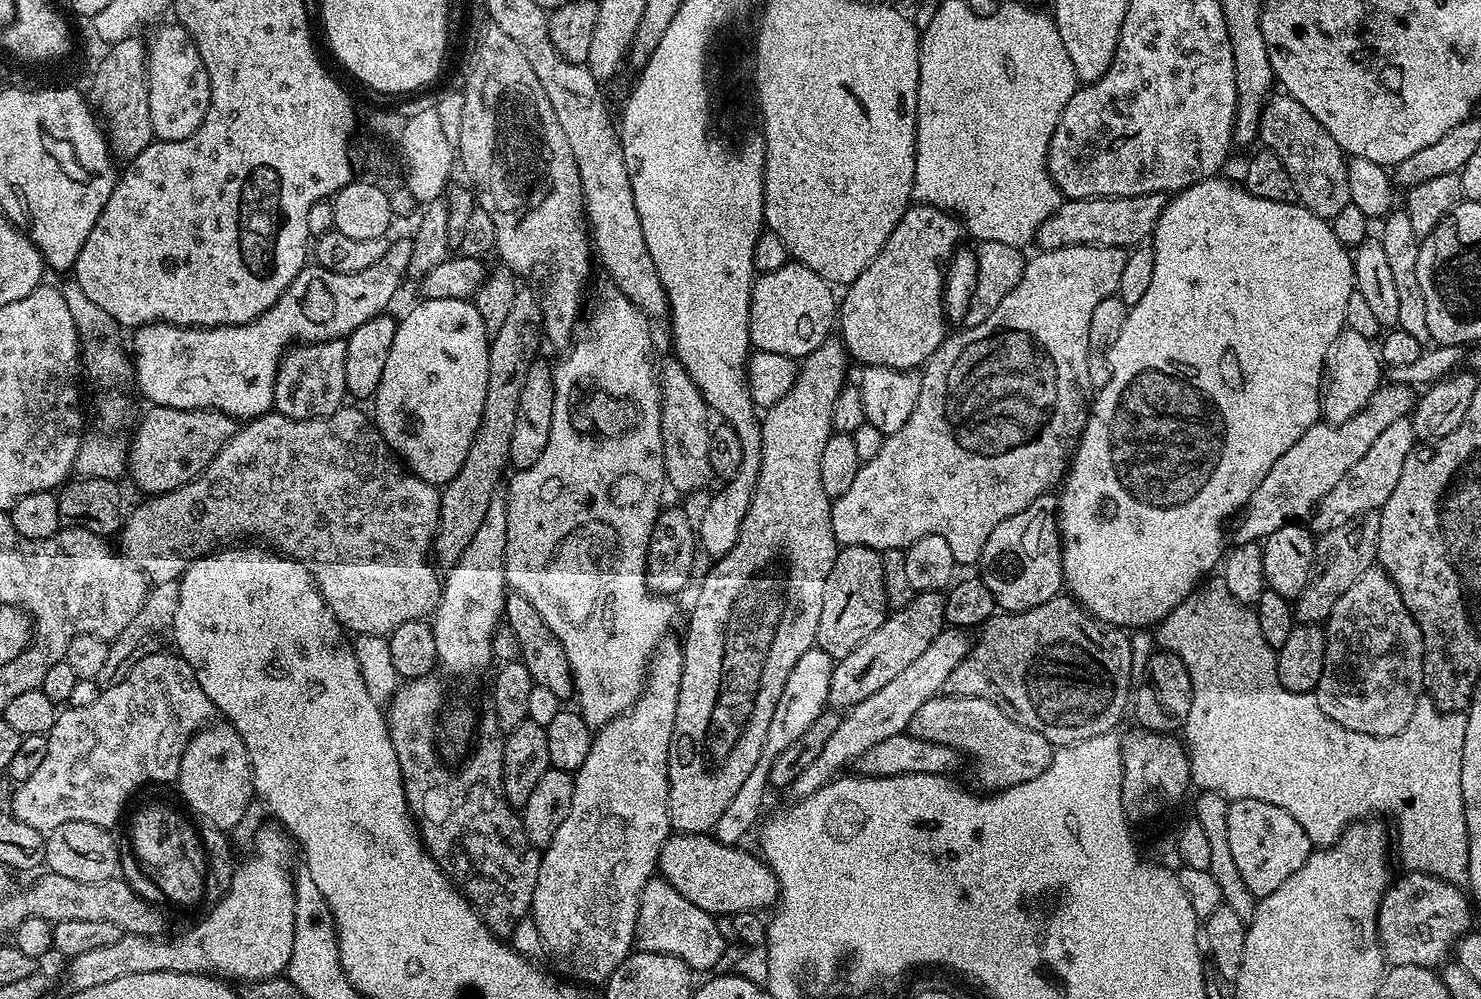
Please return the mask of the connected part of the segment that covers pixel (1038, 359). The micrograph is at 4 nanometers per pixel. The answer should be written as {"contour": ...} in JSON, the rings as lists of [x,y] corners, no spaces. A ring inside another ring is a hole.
{"contour":[[[1075,244],[1055,248],[1049,252],[1043,250],[1037,252],[1033,260],[1031,257],[1025,263],[1024,273],[1018,286],[1014,286],[1014,290],[1010,290],[1010,294],[1006,294],[1006,298],[998,302],[994,314],[990,314],[986,322],[978,322],[978,326],[969,328],[961,327],[960,332],[954,333],[953,336],[952,333],[945,335],[938,350],[923,365],[918,406],[914,406],[914,414],[906,418],[906,426],[902,426],[902,430],[891,433],[885,439],[882,450],[874,454],[874,458],[863,461],[858,470],[858,478],[854,478],[850,490],[846,490],[846,494],[832,500],[832,529],[836,535],[837,545],[857,544],[877,550],[885,548],[907,550],[911,544],[918,542],[918,538],[938,534],[944,536],[946,542],[950,542],[957,565],[975,565],[986,546],[986,538],[994,534],[994,526],[998,526],[998,522],[1009,520],[1014,514],[1026,510],[1030,502],[1045,495],[1056,483],[1057,487],[1065,479],[1076,447],[1080,445],[1080,435],[1084,433],[1090,411],[1088,387],[1091,386],[1092,375],[1094,375],[1088,362],[1090,318],[1094,315],[1094,306],[1098,306],[1102,298],[1117,295],[1122,282],[1122,266],[1126,252],[1122,248],[1101,244]]]}

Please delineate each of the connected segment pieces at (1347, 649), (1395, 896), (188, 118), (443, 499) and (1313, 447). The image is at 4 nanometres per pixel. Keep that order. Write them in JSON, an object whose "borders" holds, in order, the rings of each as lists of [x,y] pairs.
{"borders":[[[[1380,566],[1368,568],[1334,602],[1326,628],[1330,635],[1324,673],[1314,689],[1322,710],[1334,722],[1362,734],[1393,736],[1406,730],[1426,688],[1424,639],[1391,575]]],[[[1412,870],[1404,875],[1408,876],[1400,876],[1393,884],[1389,883],[1385,887],[1384,897],[1380,900],[1380,913],[1376,916],[1376,928],[1380,934],[1380,942],[1384,947],[1385,957],[1393,965],[1413,964],[1435,969],[1449,959],[1454,948],[1454,936],[1452,940],[1453,885],[1449,881],[1440,879],[1439,876],[1431,876],[1429,872]]],[[[170,36],[160,48],[160,56],[148,57],[148,105],[156,140],[190,138],[206,118],[210,106],[210,78],[191,36]]],[[[473,446],[468,451],[468,458],[462,470],[453,480],[443,485],[440,493],[440,526],[434,541],[434,556],[444,563],[444,566],[455,564],[459,556],[464,553],[466,546],[470,546],[470,538],[478,534],[478,526],[486,518],[486,510],[490,510],[490,502],[497,495],[496,483],[500,480],[500,471],[510,464],[510,450],[506,446],[500,448],[480,448]]],[[[1353,418],[1339,422],[1312,424],[1306,430],[1306,434],[1302,434],[1302,438],[1298,438],[1298,442],[1294,442],[1294,446],[1290,446],[1290,450],[1286,450],[1286,454],[1282,454],[1282,458],[1278,458],[1278,462],[1274,462],[1274,466],[1270,466],[1270,474],[1266,474],[1266,478],[1262,478],[1258,490],[1254,490],[1254,494],[1248,499],[1247,505],[1243,509],[1244,521],[1241,522],[1235,539],[1242,544],[1254,544],[1263,541],[1270,534],[1274,534],[1274,530],[1278,530],[1283,524],[1300,522],[1311,517],[1320,499],[1326,494],[1330,494],[1330,490],[1334,490],[1334,486],[1338,486],[1338,482],[1342,482],[1342,478],[1350,470],[1350,466],[1354,466],[1354,462],[1358,462],[1358,458],[1362,458],[1366,447],[1362,421],[1363,419]]]]}

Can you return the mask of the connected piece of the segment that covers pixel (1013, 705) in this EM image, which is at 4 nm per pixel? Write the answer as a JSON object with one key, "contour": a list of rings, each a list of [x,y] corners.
{"contour":[[[1061,594],[1042,602],[1042,606],[1028,608],[1025,612],[1008,612],[997,614],[979,629],[980,641],[969,647],[966,658],[954,666],[950,672],[950,678],[946,678],[943,691],[949,696],[986,696],[1003,702],[1018,717],[1021,724],[1027,728],[1038,730],[1054,746],[1070,746],[1079,740],[1085,740],[1091,736],[1107,736],[1113,731],[1112,727],[1124,716],[1124,707],[1129,707],[1130,693],[1134,688],[1132,680],[1132,640],[1123,632],[1123,627],[1112,622],[1099,620],[1083,604],[1077,602],[1071,595]]]}

